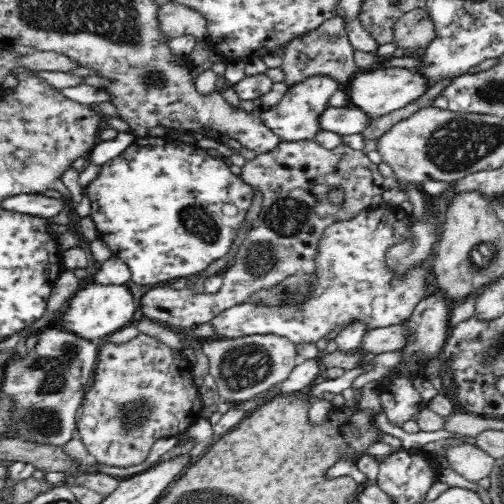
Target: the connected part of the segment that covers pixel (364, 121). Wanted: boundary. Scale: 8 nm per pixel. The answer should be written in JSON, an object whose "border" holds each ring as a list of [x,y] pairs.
{"border":[[[349,104],[340,108],[328,106],[318,115],[322,130],[340,135],[359,133],[371,122],[359,108]]]}

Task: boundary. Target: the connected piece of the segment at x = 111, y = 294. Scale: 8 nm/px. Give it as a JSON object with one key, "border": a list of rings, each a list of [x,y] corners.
{"border":[[[87,279],[71,297],[60,327],[86,339],[102,338],[133,324],[139,315],[138,304],[126,285],[98,285]]]}

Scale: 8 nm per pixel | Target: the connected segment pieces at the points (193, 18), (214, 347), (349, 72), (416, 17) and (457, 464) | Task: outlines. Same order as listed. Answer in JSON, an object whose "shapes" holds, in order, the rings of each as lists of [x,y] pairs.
{"shapes":[[[[168,1],[162,5],[157,17],[168,40],[183,34],[193,34],[197,40],[207,40],[209,24],[196,8]]],[[[272,333],[238,338],[221,337],[211,342],[194,344],[189,355],[192,357],[196,351],[208,357],[209,374],[217,384],[217,391],[231,404],[250,400],[272,384],[285,381],[296,366],[296,344],[285,336]]],[[[334,17],[320,24],[313,31],[297,36],[290,40],[282,50],[283,63],[281,67],[285,72],[285,79],[289,85],[298,84],[312,76],[330,76],[343,87],[349,83],[355,74],[361,70],[353,63],[352,48],[348,46],[342,18]]],[[[416,8],[406,12],[394,24],[393,30],[393,42],[398,48],[398,53],[408,48],[410,50],[425,49],[435,37],[434,24],[426,8]]],[[[475,445],[454,447],[448,451],[446,458],[450,468],[470,482],[490,477],[495,466],[495,459]]]]}

